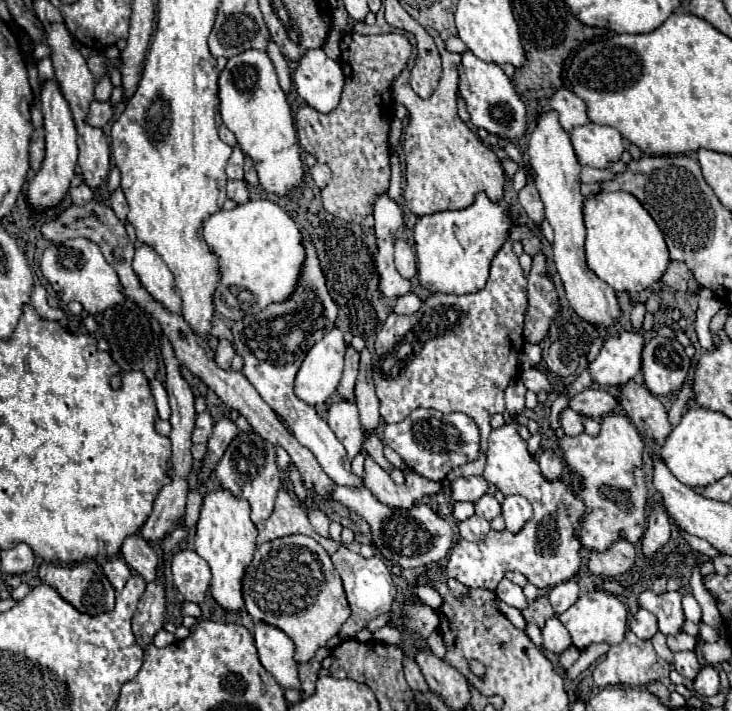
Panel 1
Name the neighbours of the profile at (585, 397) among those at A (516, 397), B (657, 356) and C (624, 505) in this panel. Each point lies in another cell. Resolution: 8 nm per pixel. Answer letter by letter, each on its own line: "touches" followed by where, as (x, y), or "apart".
A: apart
B: apart
C: touches (608, 414)

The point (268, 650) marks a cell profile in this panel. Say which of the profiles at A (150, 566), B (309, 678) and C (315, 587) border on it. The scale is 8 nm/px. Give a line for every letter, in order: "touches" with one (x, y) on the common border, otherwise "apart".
A: apart
B: touches (298, 676)
C: touches (283, 632)

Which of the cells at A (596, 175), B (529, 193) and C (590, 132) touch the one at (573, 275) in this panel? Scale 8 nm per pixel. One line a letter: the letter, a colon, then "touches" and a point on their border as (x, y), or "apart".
A: touches (579, 174)
B: touches (540, 199)
C: touches (574, 150)

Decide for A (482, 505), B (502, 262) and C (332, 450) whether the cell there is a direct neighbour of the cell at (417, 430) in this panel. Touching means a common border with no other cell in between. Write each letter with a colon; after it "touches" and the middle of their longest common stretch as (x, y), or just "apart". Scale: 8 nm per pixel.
A: apart
B: touches (447, 413)
C: apart

